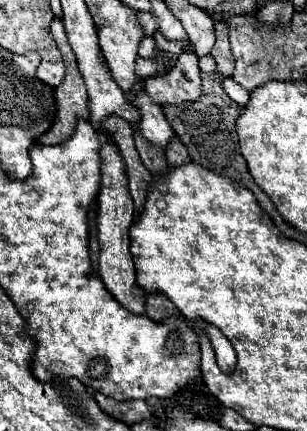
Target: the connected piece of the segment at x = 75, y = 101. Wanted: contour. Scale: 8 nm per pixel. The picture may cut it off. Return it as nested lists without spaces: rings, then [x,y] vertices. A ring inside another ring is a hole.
[[[53,19],[51,23],[51,35],[61,51],[61,57],[65,61],[67,75],[63,83],[55,89],[55,101],[57,101],[57,121],[49,133],[45,133],[37,143],[39,145],[59,145],[67,141],[79,119],[89,121],[89,109],[87,109],[87,89],[83,83],[83,77],[77,69],[75,55],[67,43],[67,35],[63,31],[63,23]]]

